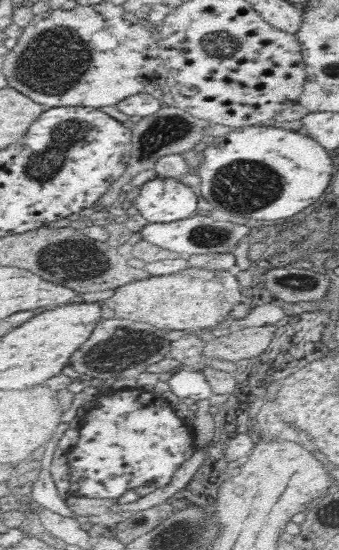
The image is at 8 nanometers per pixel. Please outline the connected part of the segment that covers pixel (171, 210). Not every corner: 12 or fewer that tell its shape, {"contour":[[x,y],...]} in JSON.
{"contour":[[157,178],[134,207],[149,223],[194,214],[197,191]]}

